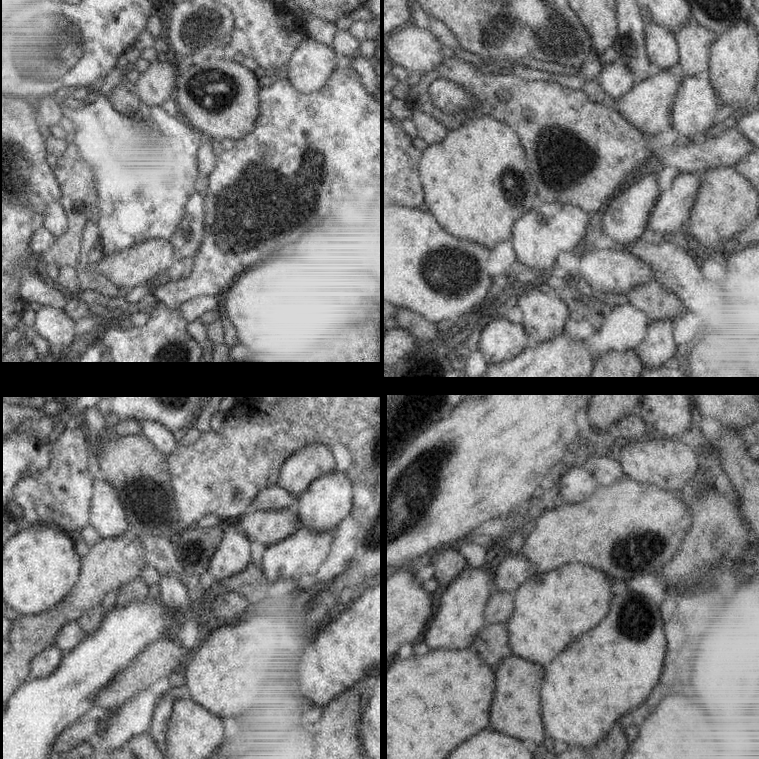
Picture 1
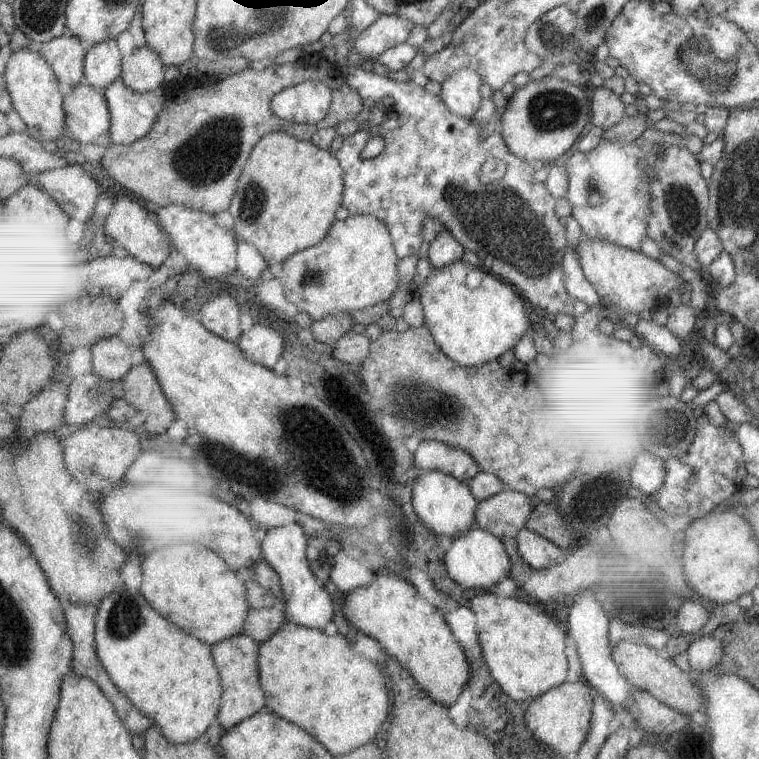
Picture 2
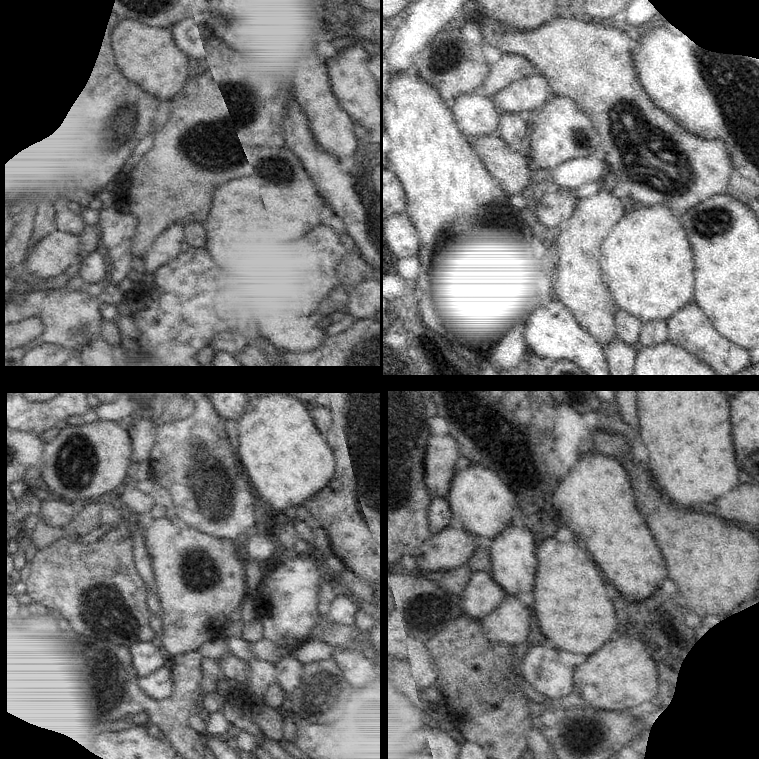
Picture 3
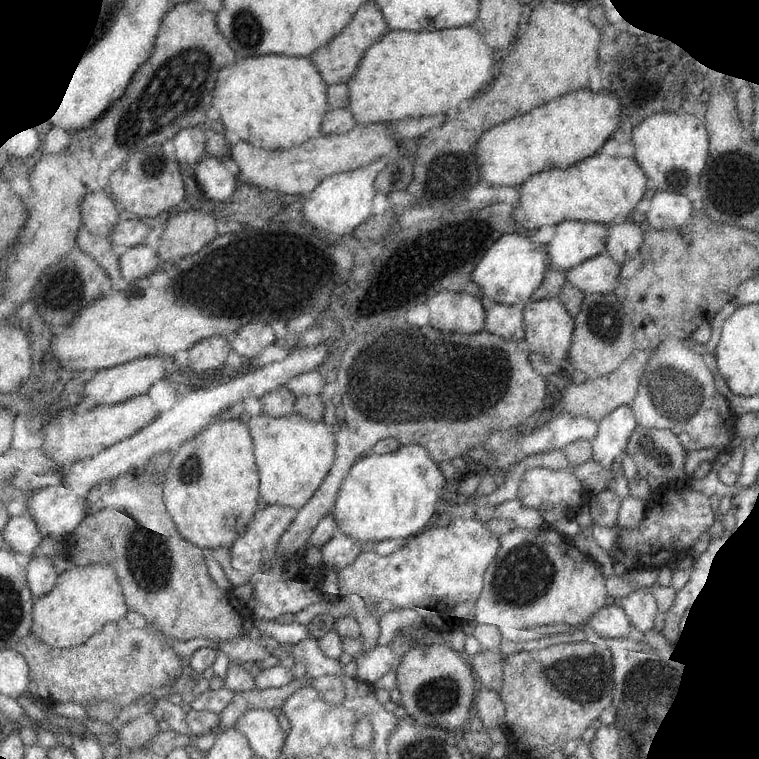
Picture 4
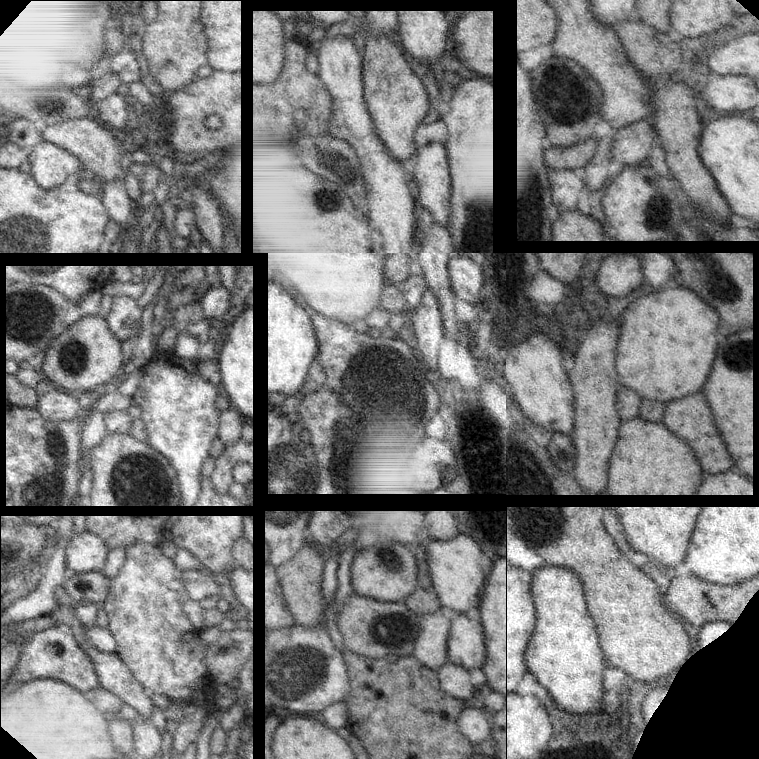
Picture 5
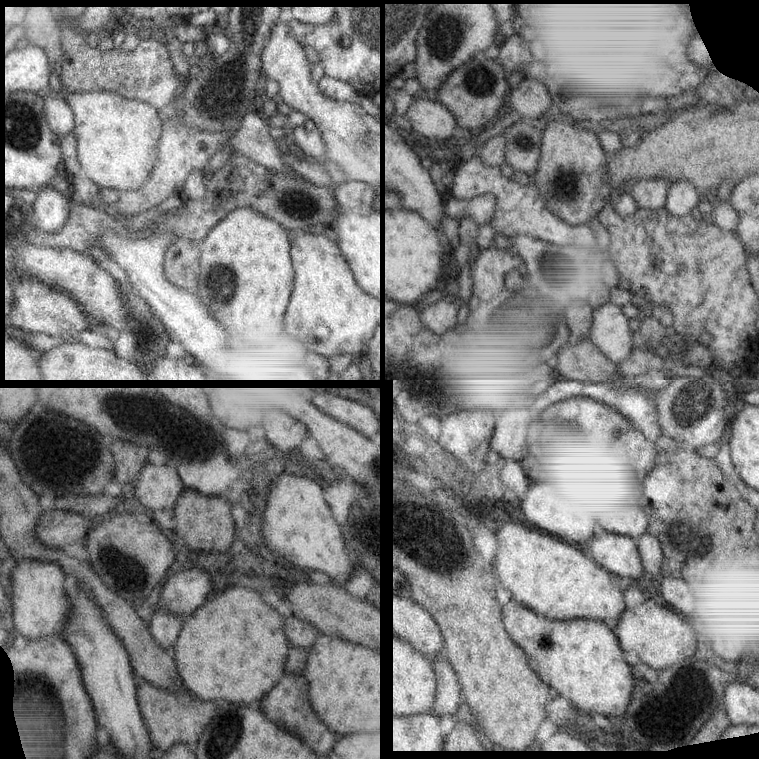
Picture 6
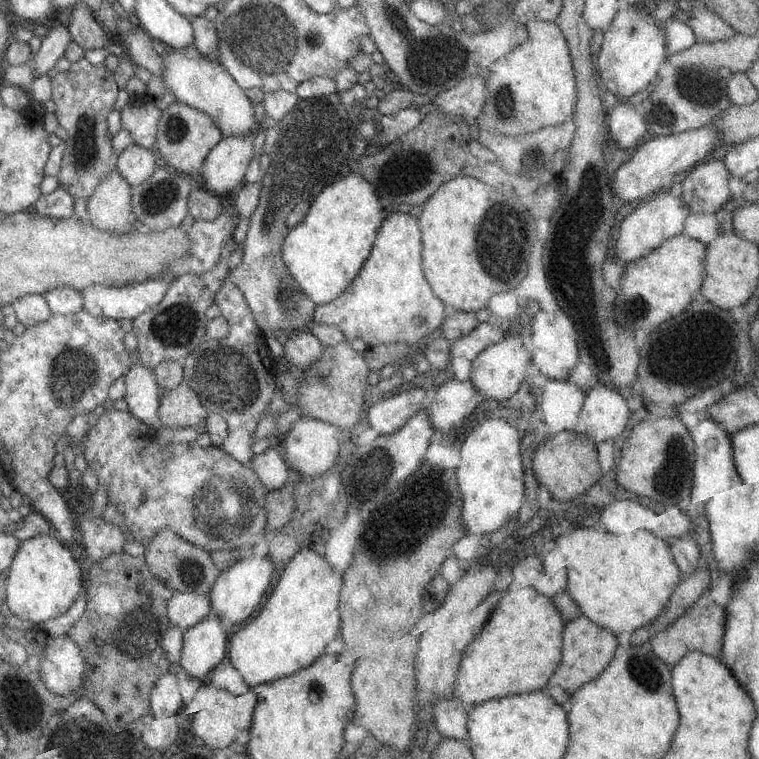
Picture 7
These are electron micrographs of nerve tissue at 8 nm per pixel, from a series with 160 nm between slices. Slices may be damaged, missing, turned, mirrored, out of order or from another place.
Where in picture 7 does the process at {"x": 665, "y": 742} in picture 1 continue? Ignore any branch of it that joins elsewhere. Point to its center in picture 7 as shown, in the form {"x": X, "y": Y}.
{"x": 709, "y": 751}

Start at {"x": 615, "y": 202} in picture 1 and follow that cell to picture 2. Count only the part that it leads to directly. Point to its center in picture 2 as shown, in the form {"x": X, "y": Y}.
{"x": 133, "y": 227}

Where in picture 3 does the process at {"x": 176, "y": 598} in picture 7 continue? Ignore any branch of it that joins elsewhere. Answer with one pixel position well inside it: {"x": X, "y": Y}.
{"x": 481, "y": 597}

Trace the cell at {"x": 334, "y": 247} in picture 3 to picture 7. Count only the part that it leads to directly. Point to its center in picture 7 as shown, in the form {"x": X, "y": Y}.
{"x": 389, "y": 302}

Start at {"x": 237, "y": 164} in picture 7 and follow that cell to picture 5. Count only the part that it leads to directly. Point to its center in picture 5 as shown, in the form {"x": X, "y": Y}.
{"x": 124, "y": 321}

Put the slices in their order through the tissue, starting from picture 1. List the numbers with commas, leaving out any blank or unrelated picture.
1, 2, 3, 4, 5, 6, 7

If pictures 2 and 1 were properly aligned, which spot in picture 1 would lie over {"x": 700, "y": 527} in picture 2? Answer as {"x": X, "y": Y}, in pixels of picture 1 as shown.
{"x": 60, "y": 544}

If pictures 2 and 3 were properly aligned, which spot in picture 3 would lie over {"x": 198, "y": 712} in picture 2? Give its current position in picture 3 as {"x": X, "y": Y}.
{"x": 754, "y": 328}

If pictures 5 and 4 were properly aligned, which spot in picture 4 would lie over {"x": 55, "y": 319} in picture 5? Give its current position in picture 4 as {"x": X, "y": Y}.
{"x": 412, "y": 721}

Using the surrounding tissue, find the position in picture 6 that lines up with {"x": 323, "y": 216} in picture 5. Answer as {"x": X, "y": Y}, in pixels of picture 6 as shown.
{"x": 240, "y": 278}

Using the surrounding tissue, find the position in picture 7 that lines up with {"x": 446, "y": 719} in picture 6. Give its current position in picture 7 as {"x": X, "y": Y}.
{"x": 446, "y": 723}

